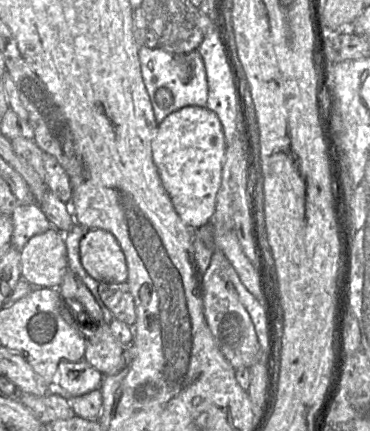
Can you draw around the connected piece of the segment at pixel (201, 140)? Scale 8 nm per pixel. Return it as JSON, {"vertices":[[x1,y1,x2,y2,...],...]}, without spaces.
{"vertices":[[185,106,158,124,152,157,162,185,181,220,191,229,209,223,216,210,226,142,221,121,207,107]]}

